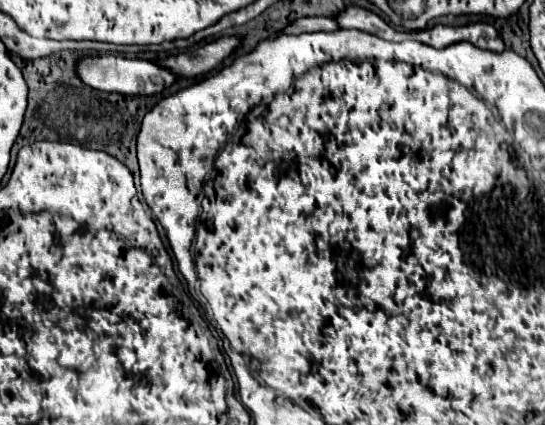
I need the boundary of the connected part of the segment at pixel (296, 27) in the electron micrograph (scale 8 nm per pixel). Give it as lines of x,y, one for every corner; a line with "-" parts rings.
304,17
286,25
280,33
312,33
312,31
336,31
338,25
332,17

